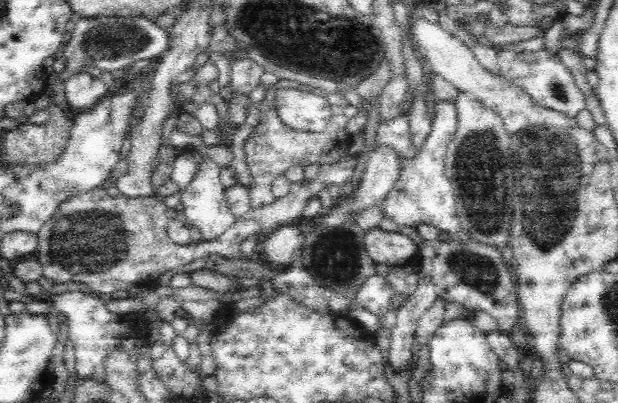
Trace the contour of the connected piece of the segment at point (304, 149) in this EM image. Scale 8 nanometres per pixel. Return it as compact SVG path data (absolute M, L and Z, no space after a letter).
M278 80L274 85L267 88L265 97L259 102L260 118L256 127L247 137L244 144L244 151L248 165L248 172L252 176L252 185L246 185L250 194L250 207L259 208L270 205L275 199L273 196L272 184L274 179L282 176L284 171L292 165L312 165L318 163L335 164L342 153L348 153L349 145L340 147L342 142L349 143L352 135L346 132L348 122L359 111L353 107L340 92L329 93L321 88L308 88L316 95L325 97L331 108L331 119L326 129L318 133L301 132L285 126L278 116L274 105L274 95L278 89L284 88L308 88L295 80Z

